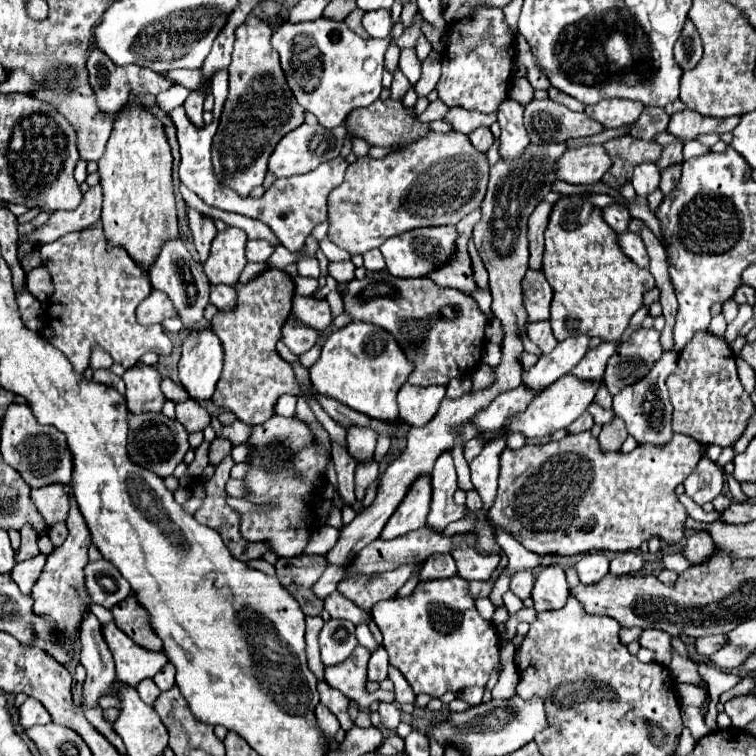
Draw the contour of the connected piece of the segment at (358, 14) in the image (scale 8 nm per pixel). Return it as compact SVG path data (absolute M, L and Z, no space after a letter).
M361 9L351 11L351 13L347 15L347 19L345 19L345 25L347 25L349 29L353 29L357 35L361 35L363 39L367 39L369 35L365 33L365 29L363 29L363 25L361 25L361 17L363 17L363 11L361 11Z

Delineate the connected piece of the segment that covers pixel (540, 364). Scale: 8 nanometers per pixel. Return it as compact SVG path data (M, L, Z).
M569 337L567 341L561 341L551 353L541 355L533 367L523 371L523 385L535 393L543 391L559 377L571 373L587 353L587 345L587 337Z

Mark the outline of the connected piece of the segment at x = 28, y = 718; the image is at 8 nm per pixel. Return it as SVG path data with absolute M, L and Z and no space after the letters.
M27 699L21 707L19 707L19 723L27 729L31 725L43 725L43 723L51 723L49 713L43 709L43 705L35 699Z

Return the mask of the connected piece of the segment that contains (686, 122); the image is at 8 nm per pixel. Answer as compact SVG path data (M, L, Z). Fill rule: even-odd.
M683 109L675 115L671 115L667 131L675 137L679 137L681 143L685 141L695 141L699 135L705 133L725 133L733 131L735 125L739 123L739 117L727 117L727 119L717 119L717 117L699 117L699 113L691 109Z

